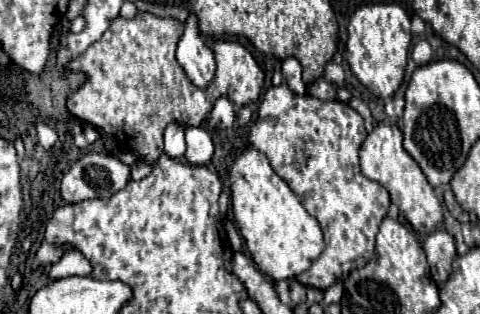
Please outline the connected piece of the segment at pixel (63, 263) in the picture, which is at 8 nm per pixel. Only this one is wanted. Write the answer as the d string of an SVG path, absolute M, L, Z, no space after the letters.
M72 250L60 258L60 262L52 264L50 268L50 278L60 280L68 276L90 276L92 274L92 264L78 252Z

